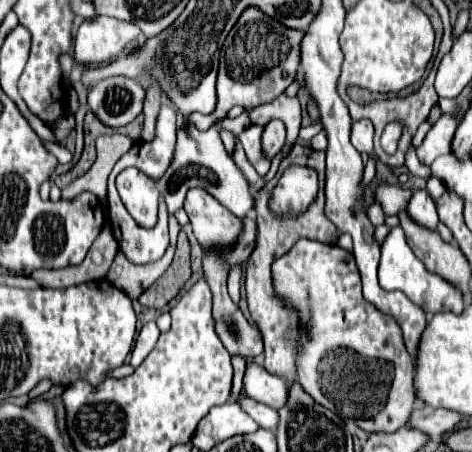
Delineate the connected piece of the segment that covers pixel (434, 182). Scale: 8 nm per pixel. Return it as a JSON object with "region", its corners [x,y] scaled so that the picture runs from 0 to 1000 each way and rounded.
{"region":[[[913,389],[913,394],[905,398],[905,412],[900,412],[900,420],[909,425],[909,434],[913,434],[917,442],[926,442],[926,438],[930,438],[930,429],[939,429],[939,420],[943,420],[943,407],[939,407],[930,394]]]}

